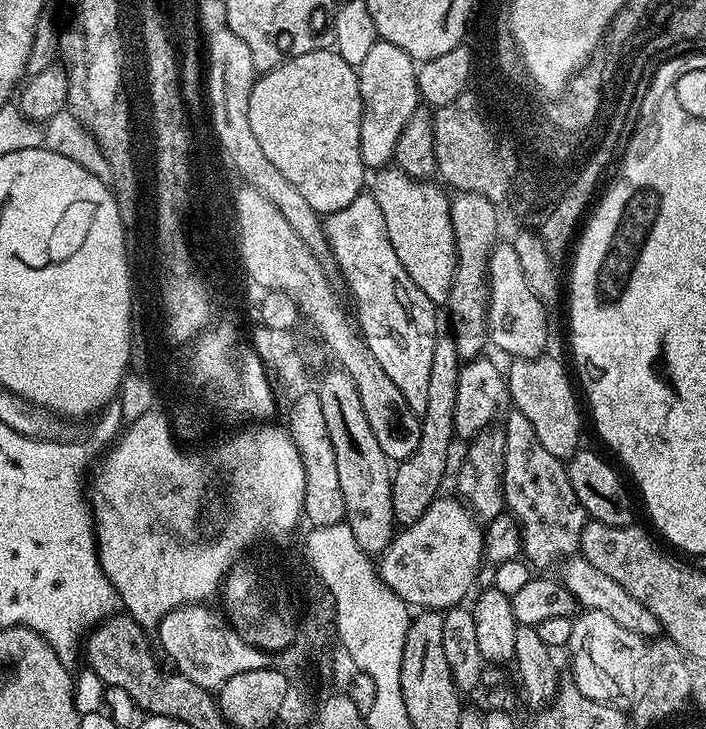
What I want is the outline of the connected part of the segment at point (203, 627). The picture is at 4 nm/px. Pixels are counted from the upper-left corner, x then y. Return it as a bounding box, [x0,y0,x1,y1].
[158,604,266,690]

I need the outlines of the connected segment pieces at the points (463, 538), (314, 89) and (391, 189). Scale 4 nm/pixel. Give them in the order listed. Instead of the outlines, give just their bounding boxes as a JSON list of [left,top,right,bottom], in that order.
[[380,494,485,612],[250,46,366,214],[370,166,456,305]]

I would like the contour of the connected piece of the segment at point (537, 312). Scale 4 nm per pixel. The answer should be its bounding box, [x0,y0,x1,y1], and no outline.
[488,243,548,360]

